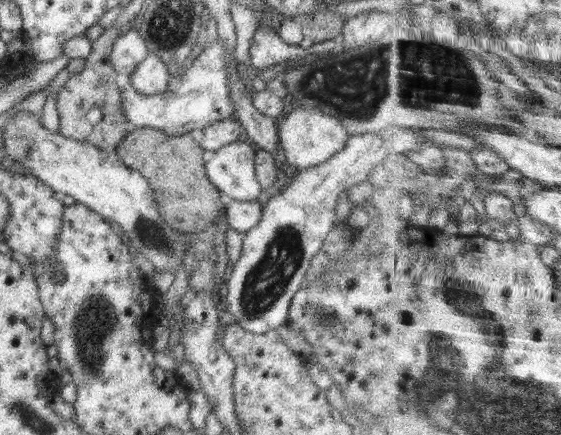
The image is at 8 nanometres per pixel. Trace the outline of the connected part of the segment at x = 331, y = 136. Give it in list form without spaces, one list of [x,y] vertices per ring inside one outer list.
[[[296,106],[290,107],[277,121],[277,128],[282,149],[285,152],[285,161],[299,170],[322,164],[341,152],[351,136],[335,117],[325,115],[317,109],[301,109]]]

